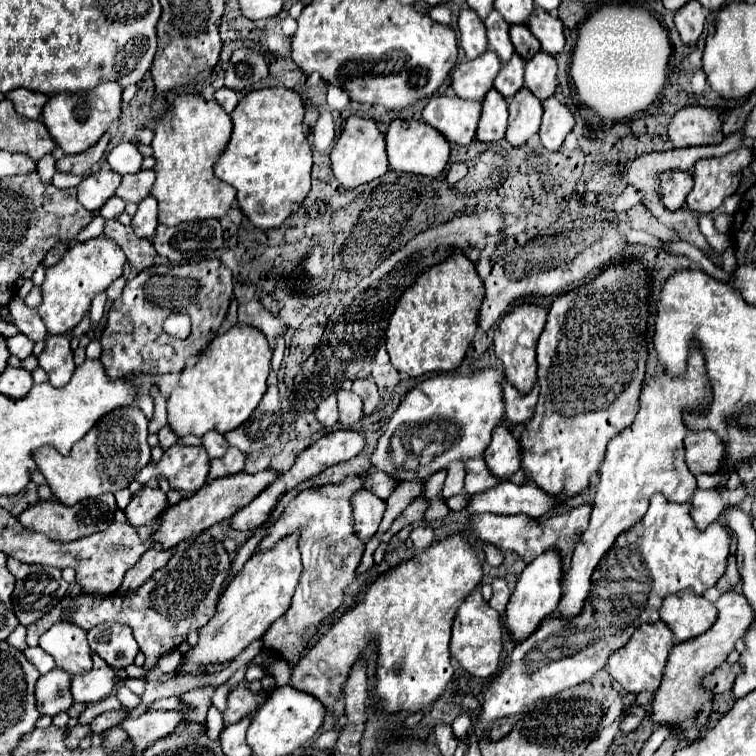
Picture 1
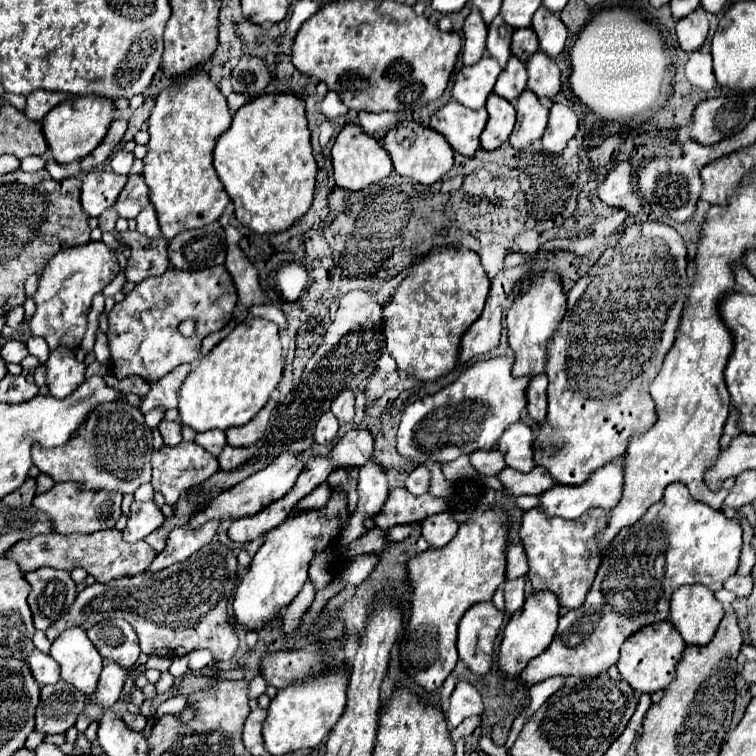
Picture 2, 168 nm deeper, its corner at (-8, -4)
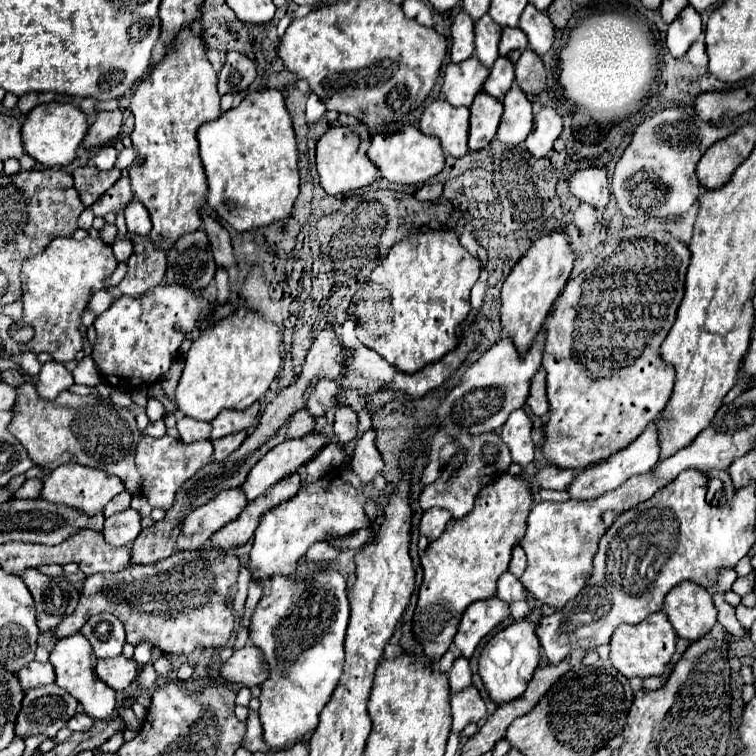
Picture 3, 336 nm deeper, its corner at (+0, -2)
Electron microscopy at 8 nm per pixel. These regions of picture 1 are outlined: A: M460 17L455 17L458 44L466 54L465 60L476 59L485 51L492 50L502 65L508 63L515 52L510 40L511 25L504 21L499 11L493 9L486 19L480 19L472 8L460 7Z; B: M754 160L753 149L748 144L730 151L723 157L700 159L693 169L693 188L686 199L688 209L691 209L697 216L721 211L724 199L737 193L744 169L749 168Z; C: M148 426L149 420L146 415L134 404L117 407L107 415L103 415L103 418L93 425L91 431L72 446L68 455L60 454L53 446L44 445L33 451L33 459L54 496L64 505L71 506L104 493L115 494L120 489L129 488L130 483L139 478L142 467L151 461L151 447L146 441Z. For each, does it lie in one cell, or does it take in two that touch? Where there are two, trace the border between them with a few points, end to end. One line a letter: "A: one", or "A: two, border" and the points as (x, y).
A: two, border (483, 20), (485, 35), (489, 49)
B: one
C: one

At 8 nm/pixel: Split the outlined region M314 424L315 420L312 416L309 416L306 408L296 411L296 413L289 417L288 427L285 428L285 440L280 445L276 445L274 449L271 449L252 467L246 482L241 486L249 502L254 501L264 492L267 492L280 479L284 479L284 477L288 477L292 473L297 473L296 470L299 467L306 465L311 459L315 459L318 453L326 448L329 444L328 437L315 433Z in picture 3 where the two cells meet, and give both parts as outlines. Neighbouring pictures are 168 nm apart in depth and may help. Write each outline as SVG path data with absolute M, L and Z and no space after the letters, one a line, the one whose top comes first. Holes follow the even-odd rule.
M307 409L296 411L289 417L288 427L285 428L285 440L300 439L308 433L314 432L315 420L309 416Z
M312 432L300 439L284 440L271 449L254 467L241 486L249 502L260 497L272 485L315 459L329 444L326 435Z

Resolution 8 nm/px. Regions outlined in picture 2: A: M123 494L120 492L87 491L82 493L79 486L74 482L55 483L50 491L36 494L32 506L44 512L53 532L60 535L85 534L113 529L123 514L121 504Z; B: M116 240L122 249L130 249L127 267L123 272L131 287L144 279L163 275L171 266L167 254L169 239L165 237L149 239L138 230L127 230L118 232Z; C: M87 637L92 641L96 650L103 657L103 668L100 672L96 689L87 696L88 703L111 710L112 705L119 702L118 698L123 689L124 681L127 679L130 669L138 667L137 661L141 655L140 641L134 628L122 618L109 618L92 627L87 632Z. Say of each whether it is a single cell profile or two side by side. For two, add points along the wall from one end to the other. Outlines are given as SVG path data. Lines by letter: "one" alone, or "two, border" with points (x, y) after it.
A: one
B: one
C: two, border (103, 659), (110, 658), (129, 669)

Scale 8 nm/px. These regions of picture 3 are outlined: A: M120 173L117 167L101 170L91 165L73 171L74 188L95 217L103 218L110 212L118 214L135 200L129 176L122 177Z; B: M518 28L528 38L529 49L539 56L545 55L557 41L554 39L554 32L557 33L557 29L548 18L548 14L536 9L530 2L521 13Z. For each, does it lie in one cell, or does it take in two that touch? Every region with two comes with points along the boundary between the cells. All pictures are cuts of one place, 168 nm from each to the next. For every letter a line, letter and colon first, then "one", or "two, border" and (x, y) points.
A: two, border (121, 176), (104, 192), (88, 207)
B: one

